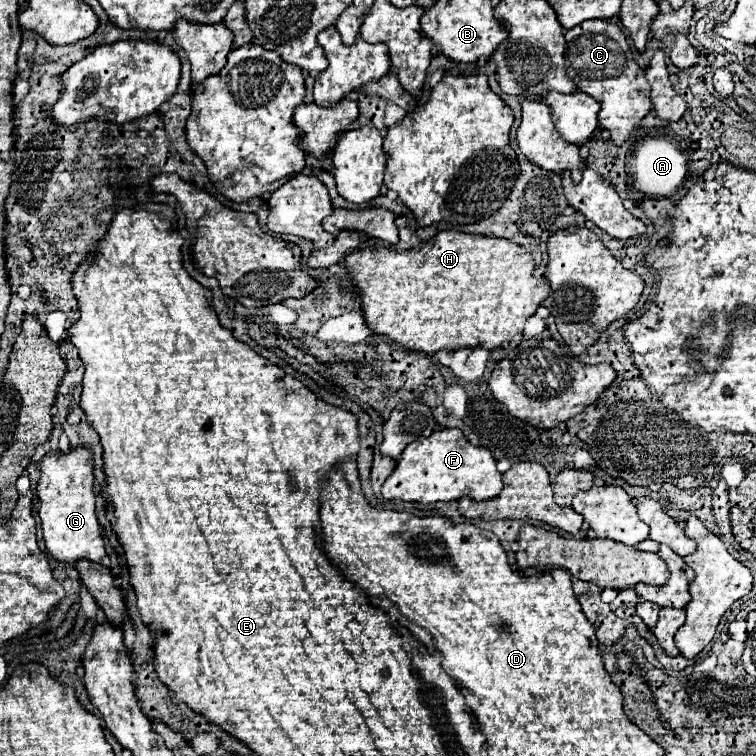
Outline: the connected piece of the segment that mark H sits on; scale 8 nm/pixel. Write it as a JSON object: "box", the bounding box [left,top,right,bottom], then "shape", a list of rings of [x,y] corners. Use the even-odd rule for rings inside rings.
{"box":[344,230,550,356],"shape":[[[454,230],[438,232],[418,252],[394,252],[386,246],[354,250],[346,256],[344,264],[348,278],[362,300],[364,320],[368,314],[368,328],[372,334],[384,336],[394,346],[430,356],[442,350],[452,352],[474,346],[484,346],[486,350],[500,348],[504,342],[510,342],[522,332],[524,322],[550,294],[548,282],[542,276],[536,276],[532,256],[524,248],[504,238],[476,236]]]}

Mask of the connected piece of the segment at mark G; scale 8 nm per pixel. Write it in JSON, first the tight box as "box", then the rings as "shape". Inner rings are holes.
{"box":[36,448,106,564],"shape":[[[72,448],[68,454],[62,454],[62,452],[46,454],[40,464],[40,480],[36,484],[36,494],[38,494],[38,502],[40,502],[38,514],[42,520],[46,552],[56,562],[64,562],[64,564],[76,564],[80,560],[102,562],[102,558],[106,556],[106,544],[102,538],[102,526],[98,524],[98,516],[96,516],[94,458],[92,458],[92,454],[86,448]]]}

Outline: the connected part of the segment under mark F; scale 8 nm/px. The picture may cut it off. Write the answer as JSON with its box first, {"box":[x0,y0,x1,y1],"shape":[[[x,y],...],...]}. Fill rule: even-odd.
{"box":[382,428,502,504],"shape":[[[458,428],[434,430],[428,438],[408,444],[394,472],[382,484],[382,496],[386,500],[410,500],[420,504],[448,502],[462,496],[480,502],[496,498],[500,490],[502,476],[496,470],[496,460],[492,454],[482,446],[472,446]]]}

